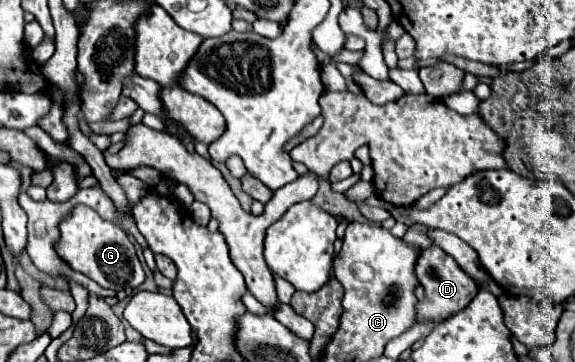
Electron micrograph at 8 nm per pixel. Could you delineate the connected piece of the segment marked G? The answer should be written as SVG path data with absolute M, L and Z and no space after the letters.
M78 206L62 224L60 224L60 242L56 244L56 250L60 258L70 262L70 266L86 276L90 276L94 282L98 282L104 288L122 290L122 288L138 288L146 274L142 270L142 264L136 256L136 250L132 242L128 240L126 232L112 222L102 220L92 208Z

